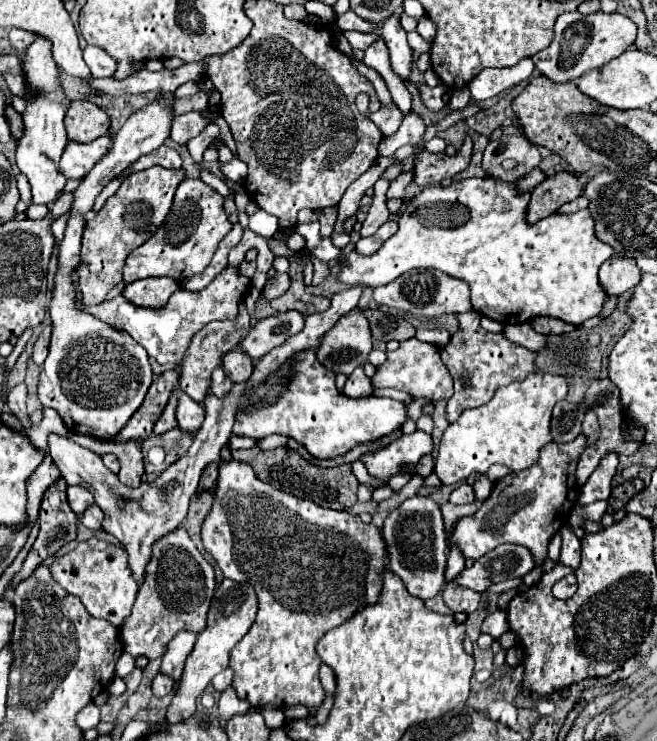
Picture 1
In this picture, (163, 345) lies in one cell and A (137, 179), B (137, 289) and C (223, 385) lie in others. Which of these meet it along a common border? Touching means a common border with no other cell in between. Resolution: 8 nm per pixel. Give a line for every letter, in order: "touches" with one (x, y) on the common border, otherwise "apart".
A: touches (94, 304)
B: touches (146, 306)
C: apart

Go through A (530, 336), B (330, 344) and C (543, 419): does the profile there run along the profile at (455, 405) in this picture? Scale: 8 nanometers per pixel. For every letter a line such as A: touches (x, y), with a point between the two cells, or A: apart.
A: touches (517, 343)
B: apart
C: touches (493, 395)

